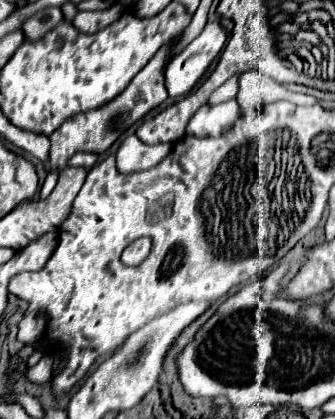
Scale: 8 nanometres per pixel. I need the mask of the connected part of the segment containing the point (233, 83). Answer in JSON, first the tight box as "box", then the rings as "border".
{"box":[209,76,239,106],"border":[[[233,76],[233,80],[227,80],[221,88],[217,88],[217,90],[211,94],[209,104],[213,106],[213,104],[221,104],[221,102],[225,102],[225,100],[235,98],[235,94],[237,94],[237,78],[239,78],[239,76]]]}

